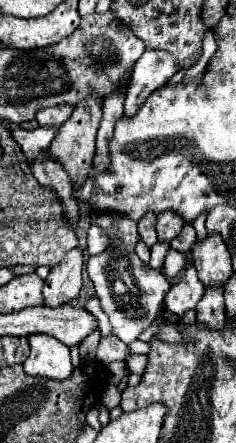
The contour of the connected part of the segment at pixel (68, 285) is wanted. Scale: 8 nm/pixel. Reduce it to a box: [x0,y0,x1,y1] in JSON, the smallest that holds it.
[43,248,83,306]

